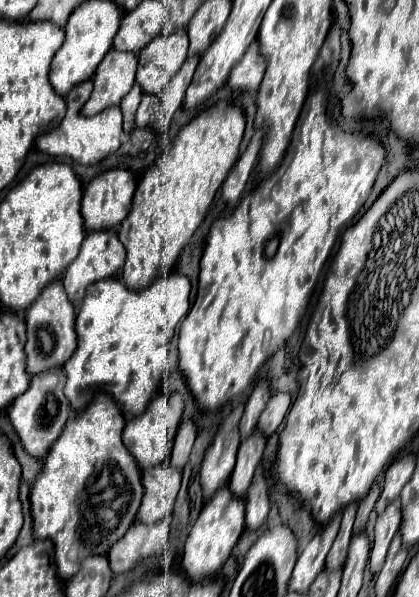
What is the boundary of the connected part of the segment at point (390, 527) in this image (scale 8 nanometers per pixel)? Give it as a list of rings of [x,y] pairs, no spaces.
[[[393,500],[383,514],[379,514],[377,524],[375,524],[375,540],[373,540],[373,548],[371,548],[371,572],[377,574],[385,562],[385,554],[389,548],[389,542],[393,538],[393,534],[399,530],[401,524],[401,504],[399,500]]]

